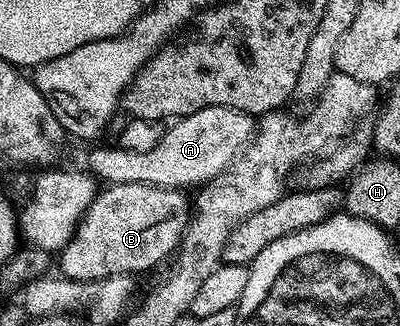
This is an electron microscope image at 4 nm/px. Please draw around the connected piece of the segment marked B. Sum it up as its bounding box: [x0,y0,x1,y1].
[58,184,189,280]

